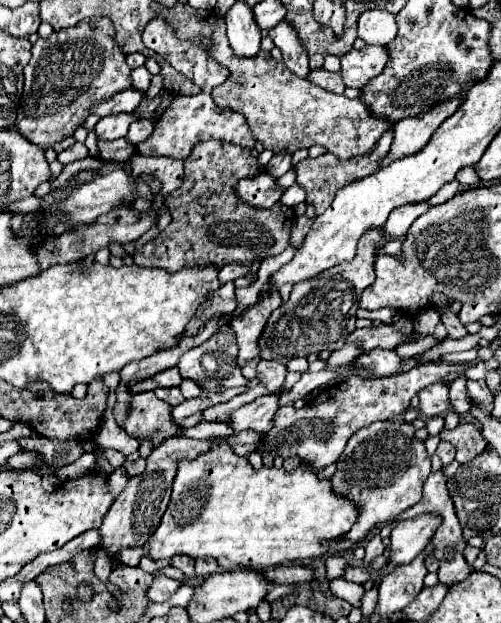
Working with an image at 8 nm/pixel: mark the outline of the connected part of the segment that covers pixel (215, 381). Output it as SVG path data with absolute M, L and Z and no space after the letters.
M222 326L216 334L212 334L212 338L208 338L204 344L188 350L180 362L178 362L178 370L182 374L182 378L194 380L198 386L202 386L204 390L212 390L218 392L218 388L234 388L234 386L246 386L248 380L242 376L242 370L238 366L238 346L236 346L236 334L230 326Z

